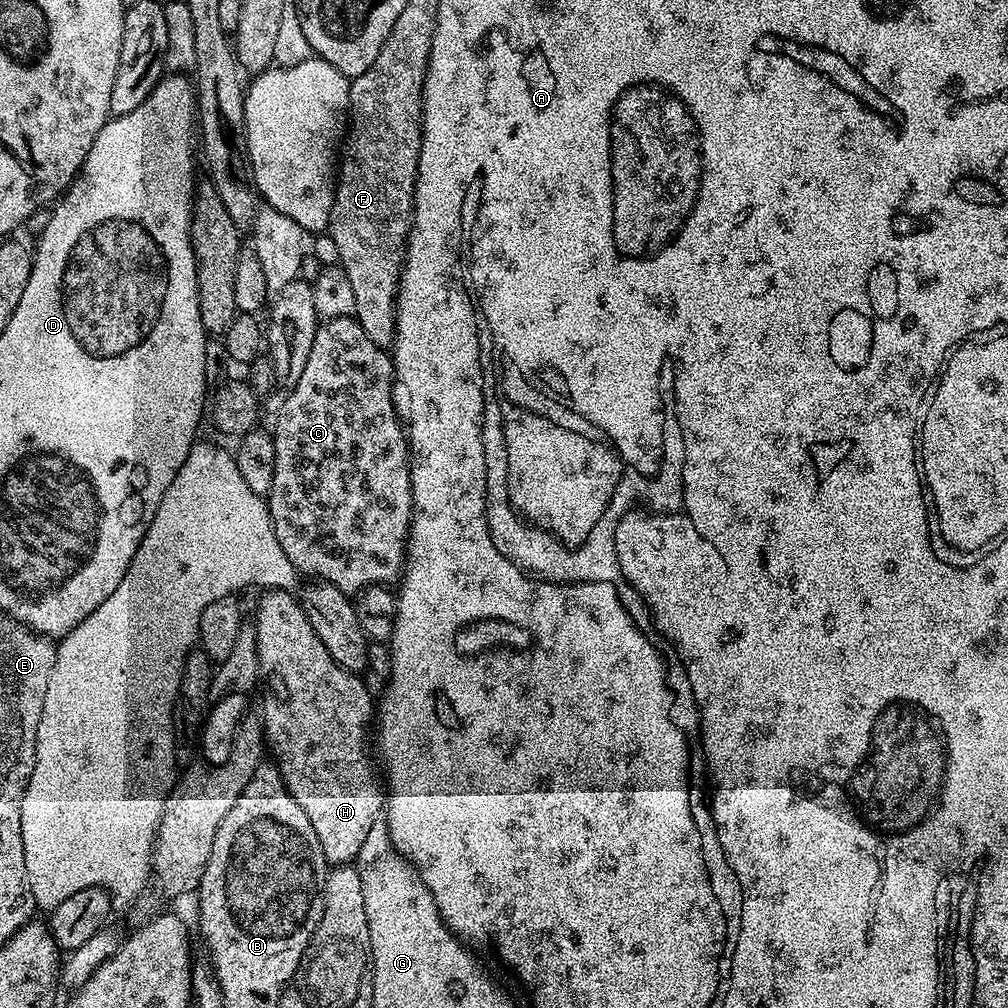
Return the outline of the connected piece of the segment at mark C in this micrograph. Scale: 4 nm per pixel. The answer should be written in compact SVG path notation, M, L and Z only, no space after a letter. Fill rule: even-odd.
M339 316L333 320L324 320L314 334L314 346L310 350L310 358L306 358L306 370L302 370L302 378L298 378L296 385L285 395L288 397L280 404L276 428L271 429L274 438L274 482L270 482L266 503L278 546L286 550L286 558L290 558L297 573L305 572L308 578L333 584L338 590L349 594L359 594L373 586L395 585L404 570L404 558L409 545L408 534L412 530L412 469L406 428L396 412L393 391L392 357L385 349L374 346L370 338L366 338L366 330L362 330L356 317Z

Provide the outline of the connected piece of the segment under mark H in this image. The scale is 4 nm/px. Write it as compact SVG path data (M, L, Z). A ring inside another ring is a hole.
M271 591L257 602L254 623L259 683L262 688L264 684L264 739L271 755L272 752L276 755L274 763L286 790L294 802L302 806L306 818L310 818L310 826L314 826L314 834L318 834L318 842L322 842L329 865L348 866L359 857L362 842L366 842L366 834L370 834L370 826L381 819L386 808L386 792L370 751L374 696L372 700L357 673L346 671L341 664L334 662L334 658L330 658L330 650L326 650L318 634L314 634L297 597L292 592Z

